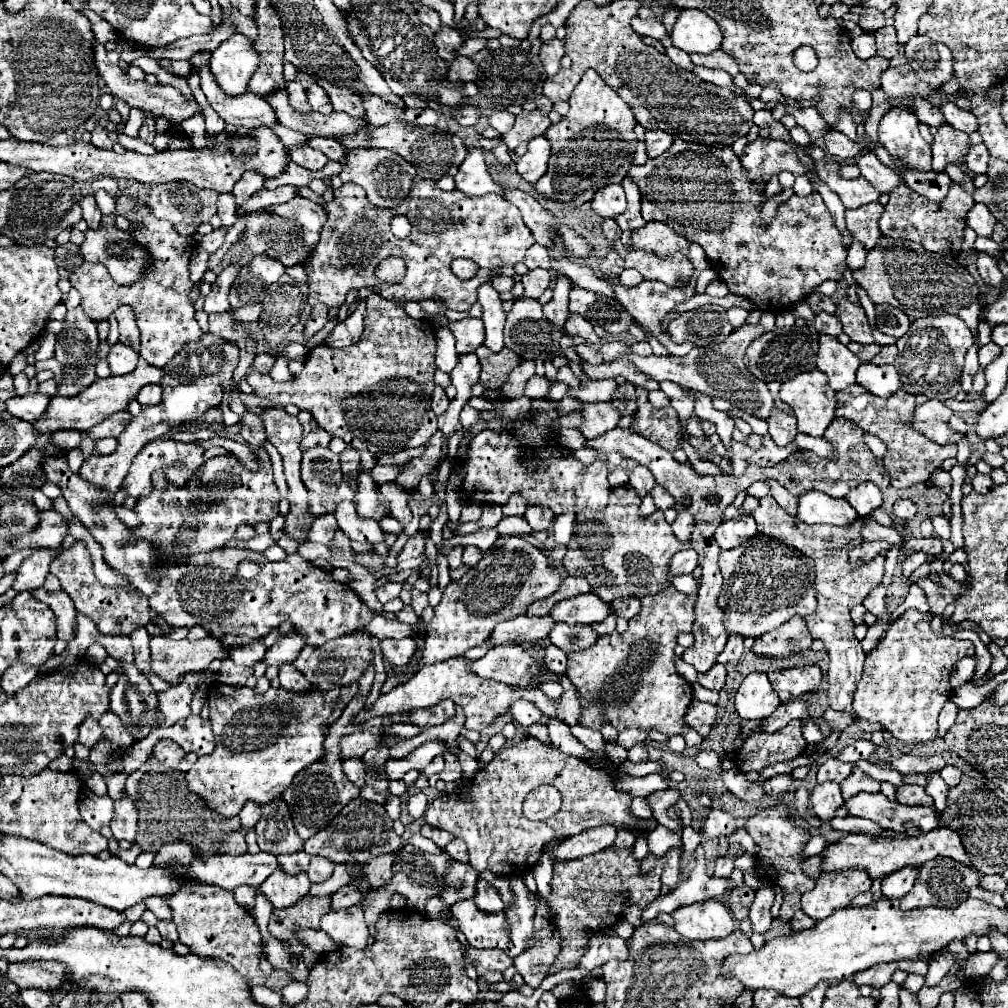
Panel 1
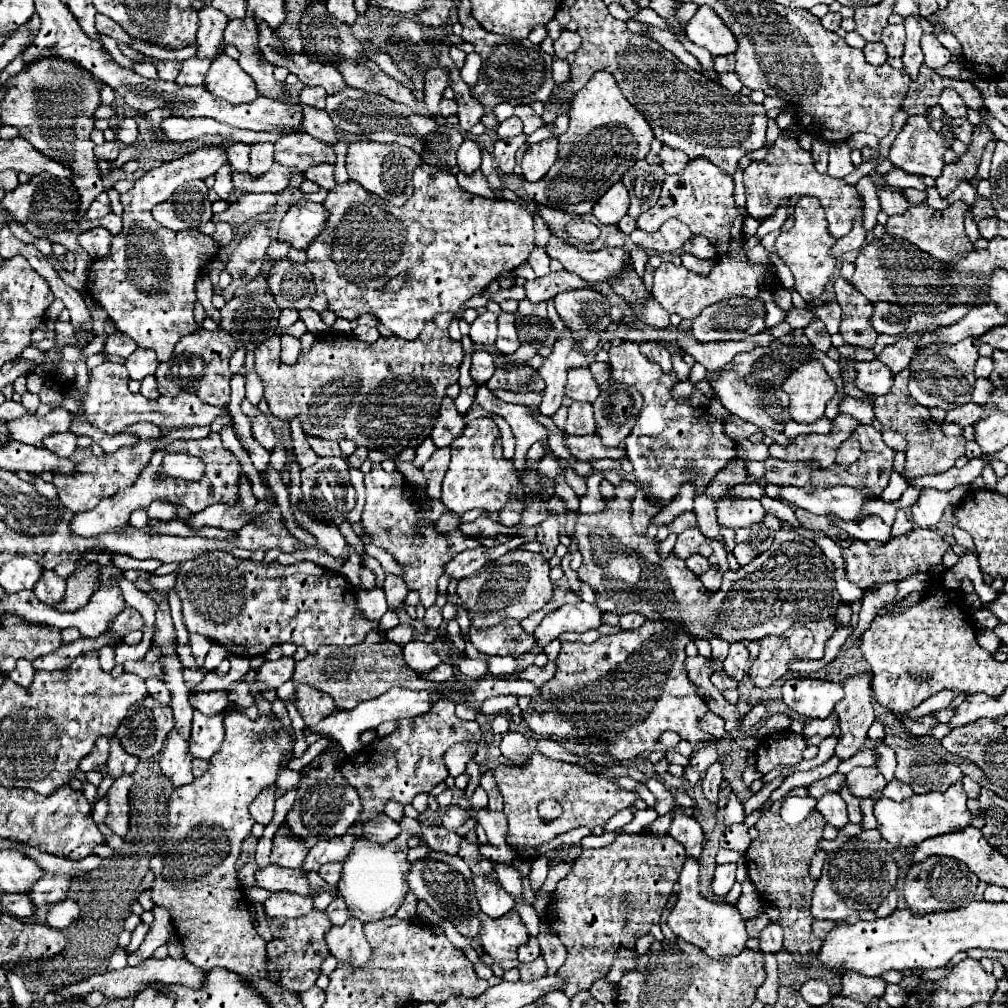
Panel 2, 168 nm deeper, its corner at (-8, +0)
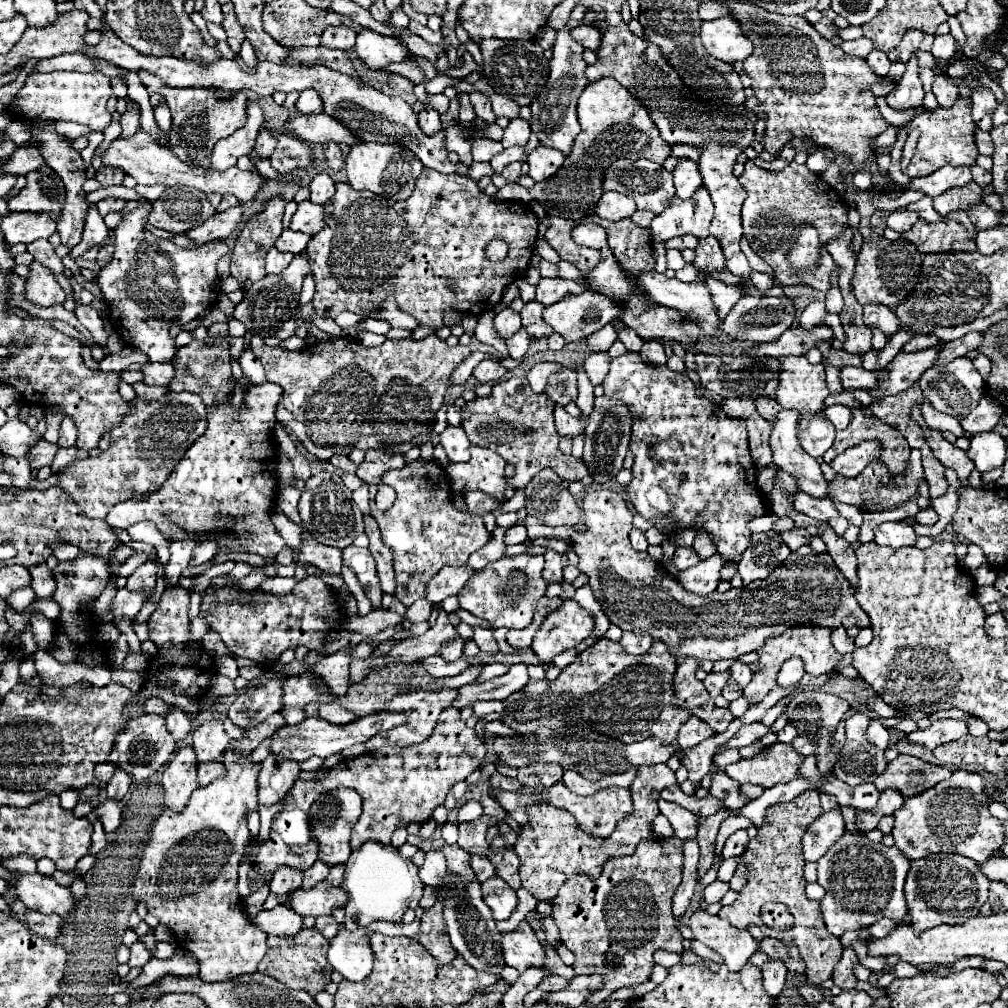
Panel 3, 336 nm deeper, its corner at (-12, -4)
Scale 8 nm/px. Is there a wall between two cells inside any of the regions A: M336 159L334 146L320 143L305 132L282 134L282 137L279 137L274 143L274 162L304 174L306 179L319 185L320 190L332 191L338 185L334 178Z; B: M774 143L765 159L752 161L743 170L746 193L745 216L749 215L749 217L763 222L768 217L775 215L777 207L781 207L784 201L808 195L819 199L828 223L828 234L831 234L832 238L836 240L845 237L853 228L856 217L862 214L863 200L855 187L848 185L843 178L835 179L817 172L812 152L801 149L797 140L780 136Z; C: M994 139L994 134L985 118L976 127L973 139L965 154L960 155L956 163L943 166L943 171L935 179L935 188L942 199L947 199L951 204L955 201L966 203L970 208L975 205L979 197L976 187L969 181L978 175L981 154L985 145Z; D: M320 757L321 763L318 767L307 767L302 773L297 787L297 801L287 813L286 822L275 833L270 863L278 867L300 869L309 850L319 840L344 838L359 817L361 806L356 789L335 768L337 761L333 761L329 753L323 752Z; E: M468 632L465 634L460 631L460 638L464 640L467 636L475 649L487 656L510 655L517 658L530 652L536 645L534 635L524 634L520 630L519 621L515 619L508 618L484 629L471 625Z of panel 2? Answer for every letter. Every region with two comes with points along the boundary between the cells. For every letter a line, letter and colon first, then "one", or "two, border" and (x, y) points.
A: two, border (333, 164), (320, 163), (313, 165), (304, 174)
B: one
C: two, border (968, 182), (962, 181), (945, 198)
D: two, border (287, 821), (290, 830), (310, 849)
E: one

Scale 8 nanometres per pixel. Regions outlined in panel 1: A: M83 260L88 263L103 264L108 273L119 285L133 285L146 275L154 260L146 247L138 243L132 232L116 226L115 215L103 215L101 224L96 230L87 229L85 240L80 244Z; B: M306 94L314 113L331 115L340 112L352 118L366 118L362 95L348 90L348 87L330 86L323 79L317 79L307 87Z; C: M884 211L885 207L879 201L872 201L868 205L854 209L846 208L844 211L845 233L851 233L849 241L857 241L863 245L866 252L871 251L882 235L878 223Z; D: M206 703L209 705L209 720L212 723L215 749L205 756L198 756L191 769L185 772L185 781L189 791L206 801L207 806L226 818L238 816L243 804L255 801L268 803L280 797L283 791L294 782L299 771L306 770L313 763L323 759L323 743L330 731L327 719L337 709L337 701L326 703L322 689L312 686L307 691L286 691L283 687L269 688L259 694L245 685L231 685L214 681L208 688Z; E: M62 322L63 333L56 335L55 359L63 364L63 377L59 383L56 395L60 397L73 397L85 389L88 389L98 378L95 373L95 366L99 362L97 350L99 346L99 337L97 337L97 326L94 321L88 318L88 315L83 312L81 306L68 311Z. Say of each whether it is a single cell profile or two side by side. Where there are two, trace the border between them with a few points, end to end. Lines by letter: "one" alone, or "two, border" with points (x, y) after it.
A: one
B: two, border (316, 81), (326, 92), (334, 111)
C: one
D: one
E: one

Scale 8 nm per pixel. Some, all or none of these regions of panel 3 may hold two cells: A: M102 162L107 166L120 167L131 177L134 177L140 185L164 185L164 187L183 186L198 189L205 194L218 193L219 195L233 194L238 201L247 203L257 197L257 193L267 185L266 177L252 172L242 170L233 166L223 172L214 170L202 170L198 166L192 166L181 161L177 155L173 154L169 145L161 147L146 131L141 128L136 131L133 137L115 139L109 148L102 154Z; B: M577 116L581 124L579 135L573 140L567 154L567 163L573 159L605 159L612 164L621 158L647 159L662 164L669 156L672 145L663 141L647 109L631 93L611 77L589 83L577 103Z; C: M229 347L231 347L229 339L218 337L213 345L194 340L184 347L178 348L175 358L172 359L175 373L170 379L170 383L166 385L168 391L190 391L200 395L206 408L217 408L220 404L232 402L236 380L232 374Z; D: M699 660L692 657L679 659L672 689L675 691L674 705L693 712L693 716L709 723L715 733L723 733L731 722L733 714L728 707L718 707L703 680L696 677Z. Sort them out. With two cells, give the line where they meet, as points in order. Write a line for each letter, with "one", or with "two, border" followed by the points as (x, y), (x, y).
A: one
B: one
C: one
D: one

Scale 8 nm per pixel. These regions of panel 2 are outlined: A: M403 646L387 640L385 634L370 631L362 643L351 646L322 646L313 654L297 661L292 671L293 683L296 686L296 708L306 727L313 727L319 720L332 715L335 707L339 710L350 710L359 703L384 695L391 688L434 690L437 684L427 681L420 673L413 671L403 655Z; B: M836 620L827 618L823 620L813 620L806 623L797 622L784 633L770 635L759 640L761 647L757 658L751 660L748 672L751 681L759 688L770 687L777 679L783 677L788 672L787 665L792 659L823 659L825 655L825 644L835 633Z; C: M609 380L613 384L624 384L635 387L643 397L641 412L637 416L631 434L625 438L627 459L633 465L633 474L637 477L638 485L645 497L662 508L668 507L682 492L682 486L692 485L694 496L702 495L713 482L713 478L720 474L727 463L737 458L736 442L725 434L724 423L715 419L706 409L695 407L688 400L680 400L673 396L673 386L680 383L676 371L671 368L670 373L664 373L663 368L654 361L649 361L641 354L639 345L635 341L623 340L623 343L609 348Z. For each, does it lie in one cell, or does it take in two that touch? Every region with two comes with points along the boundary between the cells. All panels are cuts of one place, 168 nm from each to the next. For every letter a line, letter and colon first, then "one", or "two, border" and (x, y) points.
A: two, border (296, 686), (302, 684), (310, 685), (321, 693), (326, 693), (336, 706)
B: one
C: one

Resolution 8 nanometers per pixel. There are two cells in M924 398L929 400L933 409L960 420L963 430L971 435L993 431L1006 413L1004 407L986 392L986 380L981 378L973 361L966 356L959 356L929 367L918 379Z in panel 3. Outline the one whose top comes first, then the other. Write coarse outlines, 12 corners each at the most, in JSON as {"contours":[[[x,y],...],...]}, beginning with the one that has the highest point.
{"contours":[[[959,356],[918,379],[933,409],[963,419],[986,394],[973,361]],[[986,393],[967,417],[960,419],[971,435],[990,432],[1005,413]]]}

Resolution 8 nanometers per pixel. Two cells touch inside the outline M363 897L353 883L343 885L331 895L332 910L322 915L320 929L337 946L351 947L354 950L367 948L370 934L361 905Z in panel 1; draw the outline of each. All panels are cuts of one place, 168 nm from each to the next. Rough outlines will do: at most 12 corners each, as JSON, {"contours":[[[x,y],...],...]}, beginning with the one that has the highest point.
{"contours":[[[354,884],[331,895],[332,910],[361,904],[363,894]],[[361,904],[329,910],[320,929],[337,946],[367,948]]]}

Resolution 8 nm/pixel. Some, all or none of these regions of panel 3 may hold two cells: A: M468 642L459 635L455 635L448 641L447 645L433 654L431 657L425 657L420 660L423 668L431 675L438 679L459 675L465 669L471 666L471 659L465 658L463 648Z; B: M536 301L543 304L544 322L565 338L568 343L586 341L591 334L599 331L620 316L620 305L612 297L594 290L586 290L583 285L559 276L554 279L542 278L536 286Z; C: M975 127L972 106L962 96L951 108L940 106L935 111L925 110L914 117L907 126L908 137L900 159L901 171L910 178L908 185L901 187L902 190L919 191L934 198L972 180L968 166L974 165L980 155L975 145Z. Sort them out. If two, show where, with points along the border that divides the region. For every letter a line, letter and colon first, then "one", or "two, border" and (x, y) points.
A: two, border (437, 654), (440, 654), (447, 661), (463, 657)
B: two, border (585, 289), (579, 294), (569, 294), (545, 307)
C: two, border (967, 166), (945, 165), (924, 176), (910, 178)

